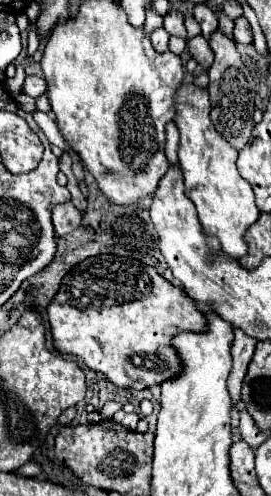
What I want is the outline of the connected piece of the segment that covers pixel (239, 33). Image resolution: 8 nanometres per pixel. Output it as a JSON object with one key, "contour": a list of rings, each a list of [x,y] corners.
{"contour":[[[245,16],[235,20],[235,30],[233,30],[233,38],[241,44],[251,44],[253,42],[253,32],[251,32],[251,24]]]}

